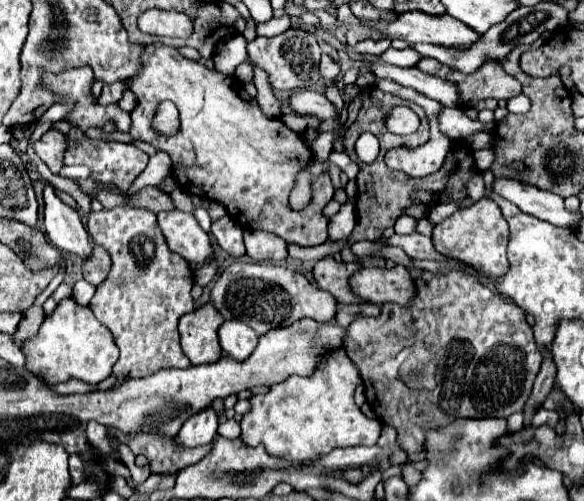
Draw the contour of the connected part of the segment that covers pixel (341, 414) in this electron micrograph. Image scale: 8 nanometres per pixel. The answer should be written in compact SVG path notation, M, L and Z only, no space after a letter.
M343 348L333 350L321 358L315 372L307 378L303 376L289 376L283 382L277 382L269 388L267 394L251 396L251 410L243 414L241 420L241 440L249 446L265 444L267 452L273 456L281 456L287 460L303 462L313 460L325 452L331 452L335 446L373 446L381 434L381 422L367 418L353 400L355 388L361 384L359 372L355 370L353 362L345 354Z

